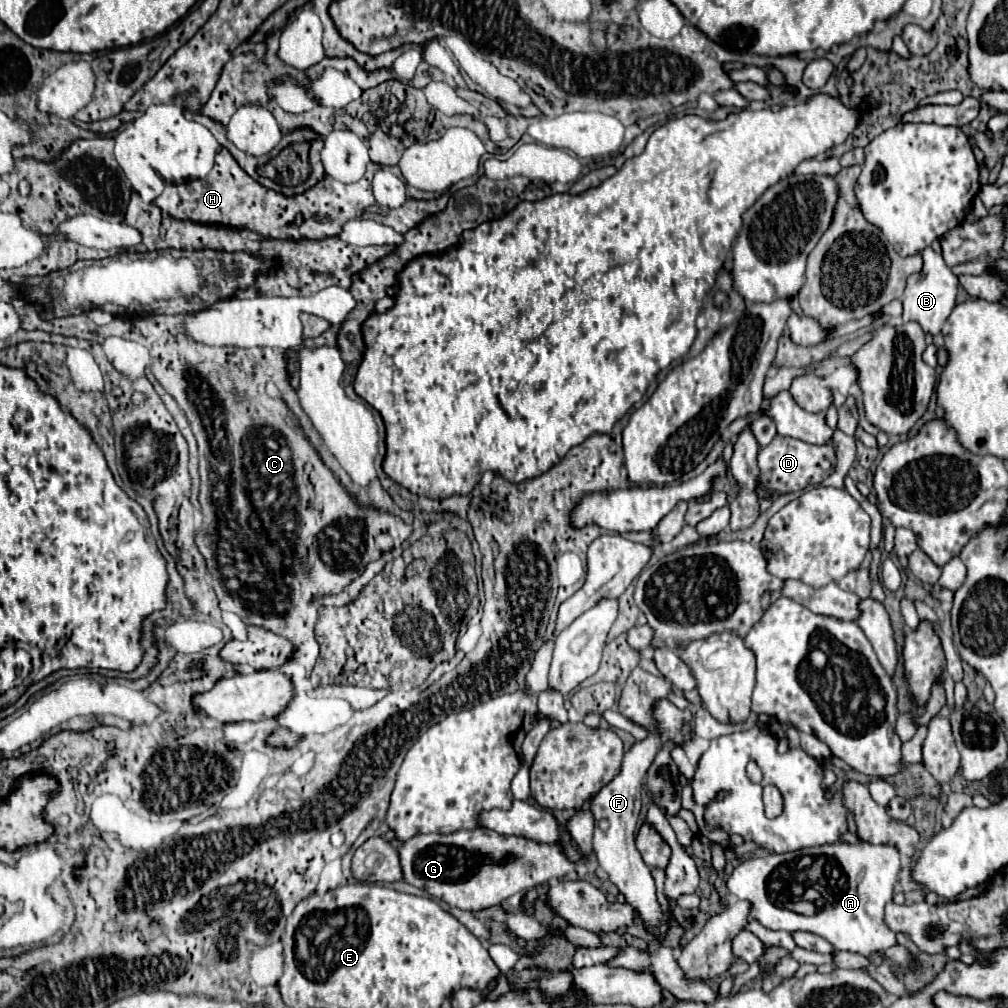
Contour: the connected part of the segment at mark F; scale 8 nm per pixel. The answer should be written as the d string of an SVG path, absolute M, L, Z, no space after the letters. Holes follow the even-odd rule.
M662 698L662 700L656 700L652 706L652 720L654 720L654 728L648 730L648 736L644 740L634 742L630 746L630 750L624 752L620 772L606 786L602 786L602 790L592 798L592 814L596 820L594 854L598 856L600 868L604 870L608 880L612 884L616 884L618 890L626 896L626 900L636 908L636 912L644 920L646 928L656 936L660 918L662 918L660 904L656 900L656 886L654 886L650 868L644 864L640 852L634 846L636 824L638 824L638 814L640 814L640 788L642 788L642 780L644 780L650 764L654 762L654 756L658 754L658 750L672 738L680 736L684 722L690 720L690 710L676 708L670 700ZM602 822L606 822L604 828L600 826Z

